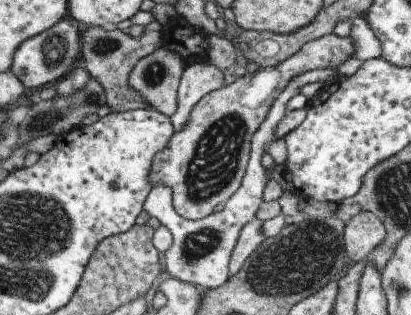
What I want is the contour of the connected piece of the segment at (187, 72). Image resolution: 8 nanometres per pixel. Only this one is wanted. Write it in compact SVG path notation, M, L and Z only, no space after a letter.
M197 62L183 68L176 92L176 109L169 117L172 131L176 132L183 126L191 107L202 96L223 88L223 80L223 71L207 62Z

